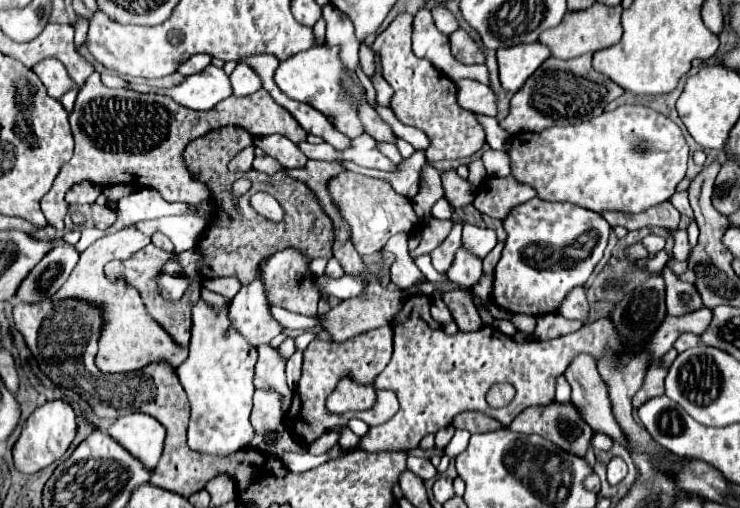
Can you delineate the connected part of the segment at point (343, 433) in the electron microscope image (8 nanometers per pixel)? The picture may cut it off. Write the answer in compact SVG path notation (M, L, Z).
M338 426L338 428L332 428L334 432L340 432L340 440L338 444L342 448L354 448L358 444L358 436L348 428L348 426Z

